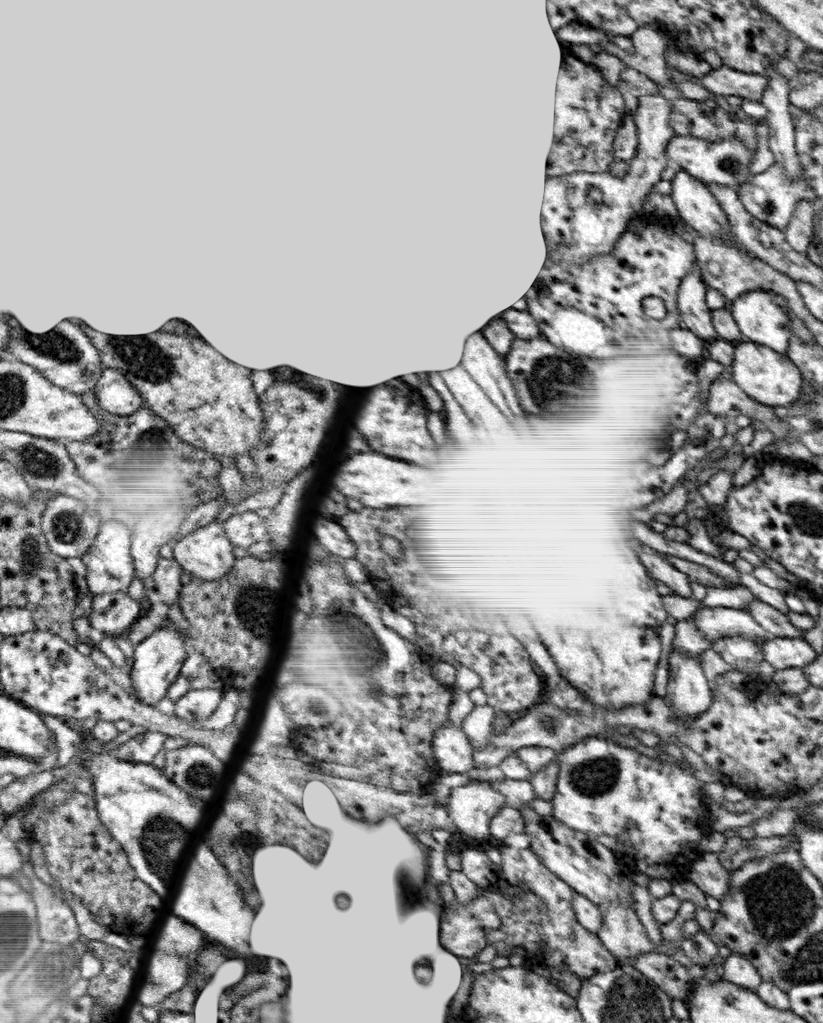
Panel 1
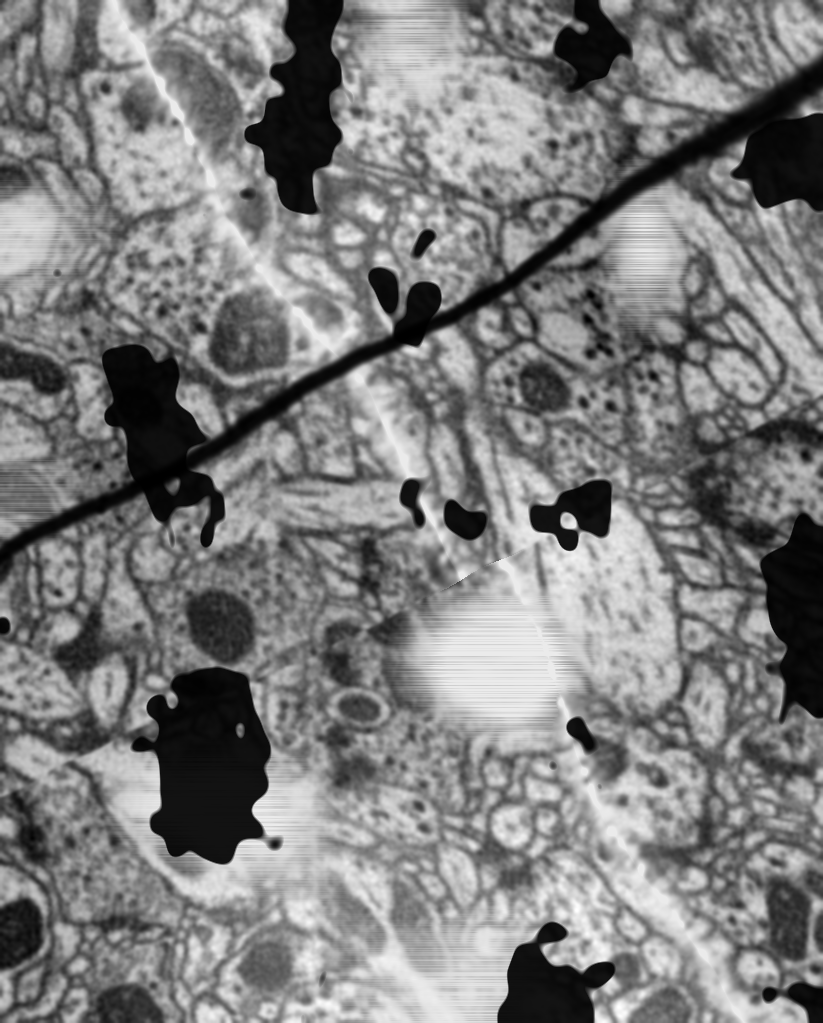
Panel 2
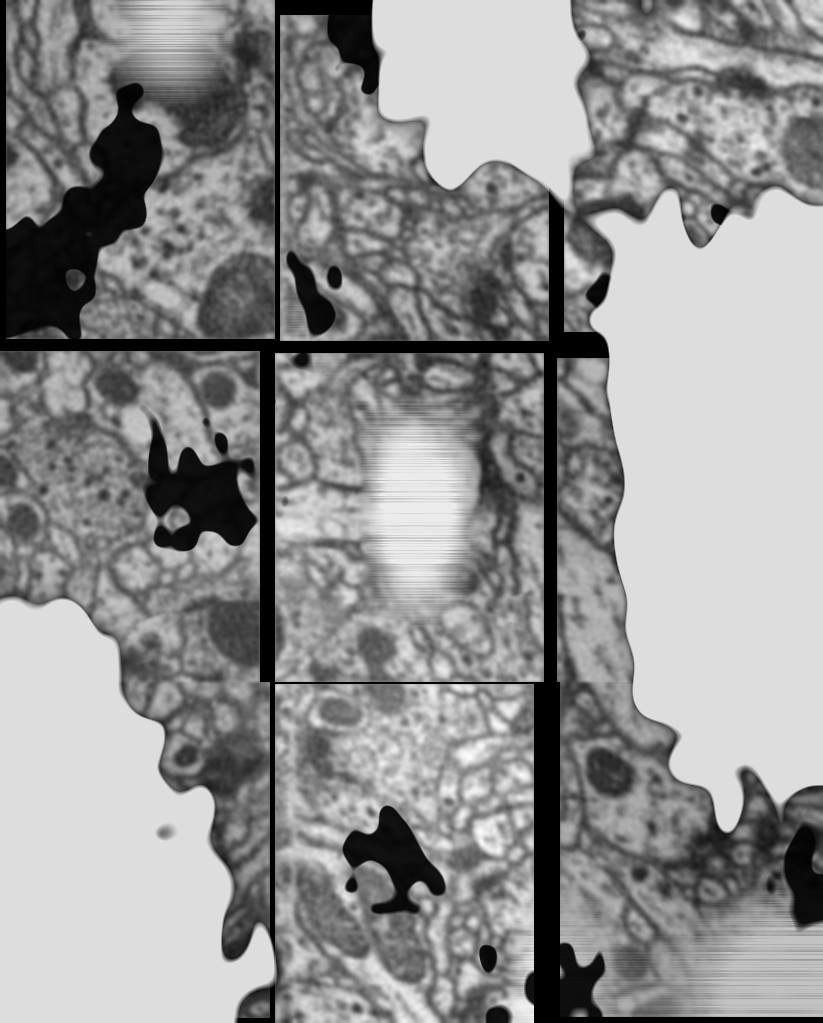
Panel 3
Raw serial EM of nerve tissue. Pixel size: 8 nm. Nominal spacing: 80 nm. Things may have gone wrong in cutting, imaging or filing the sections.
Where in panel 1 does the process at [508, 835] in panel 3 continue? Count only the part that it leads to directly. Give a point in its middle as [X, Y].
[473, 807]

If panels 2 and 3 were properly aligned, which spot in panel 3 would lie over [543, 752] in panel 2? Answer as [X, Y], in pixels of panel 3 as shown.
[520, 756]

